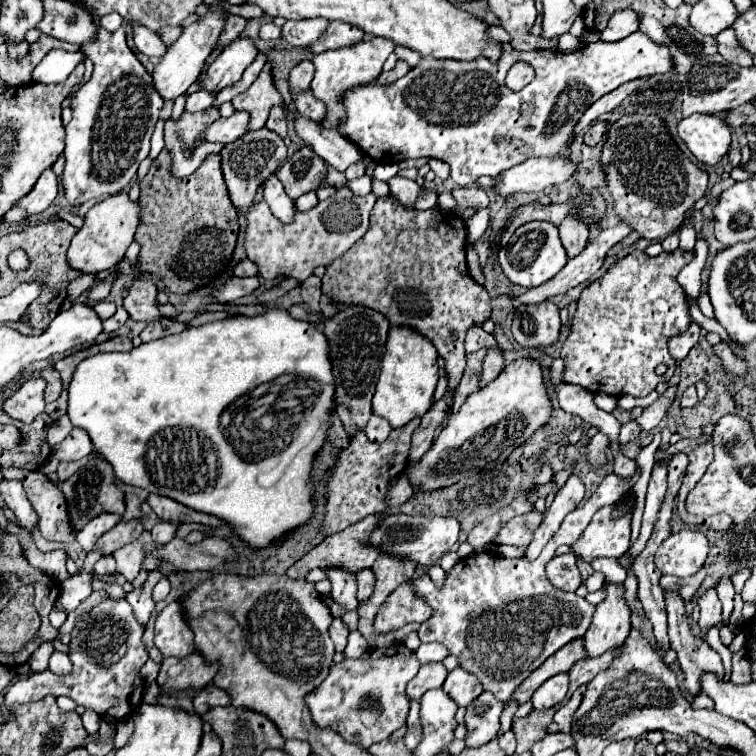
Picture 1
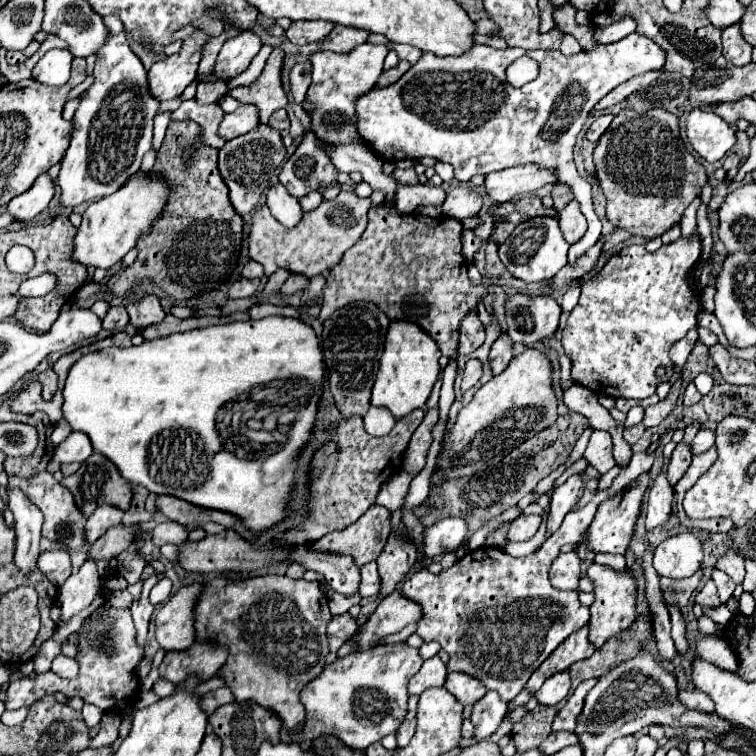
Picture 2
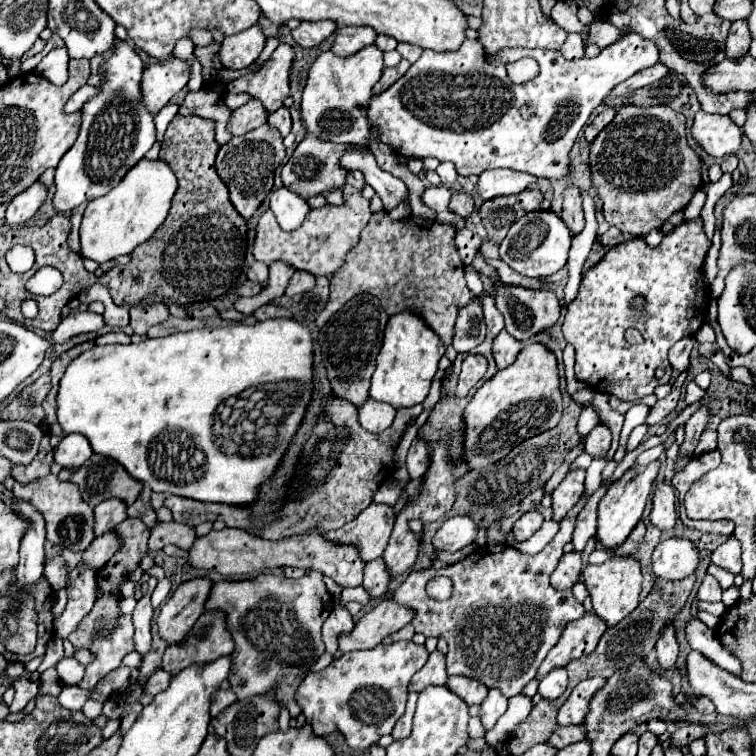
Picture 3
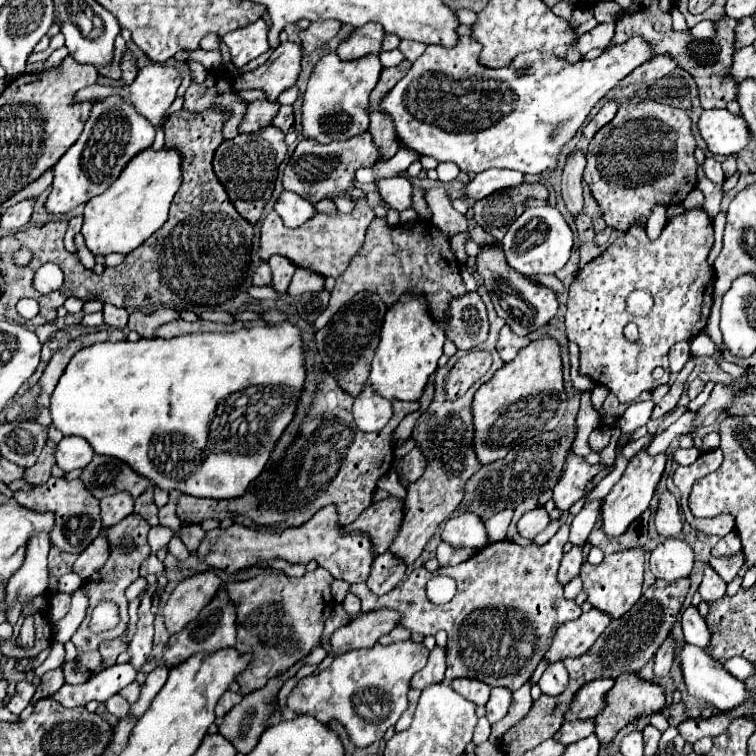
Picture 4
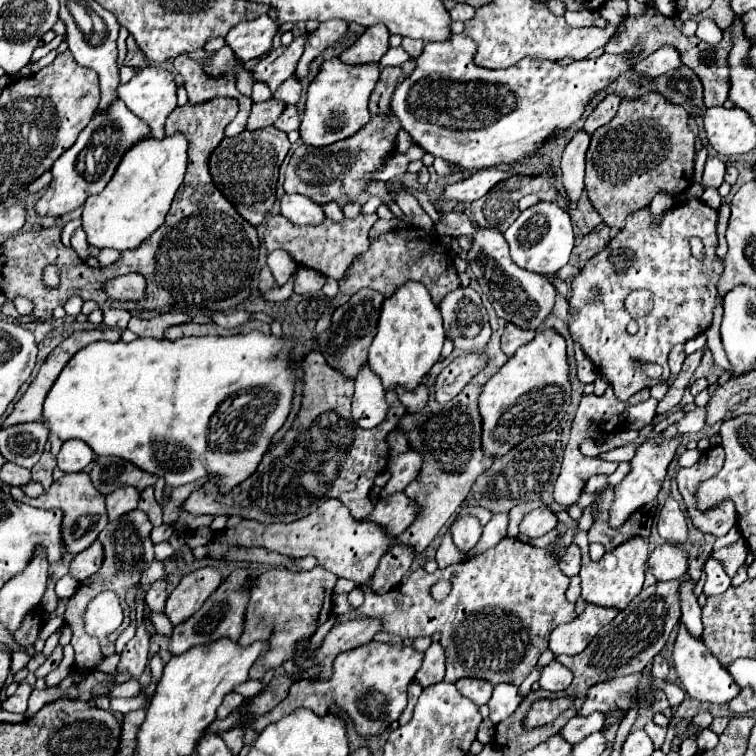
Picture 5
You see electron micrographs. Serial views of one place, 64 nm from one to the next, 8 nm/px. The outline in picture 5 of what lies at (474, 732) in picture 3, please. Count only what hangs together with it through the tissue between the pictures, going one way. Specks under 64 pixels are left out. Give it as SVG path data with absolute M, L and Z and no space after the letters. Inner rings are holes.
M485 718L479 726L476 740L480 741L483 744L488 744L493 741L494 734L495 725L490 721L489 718Z

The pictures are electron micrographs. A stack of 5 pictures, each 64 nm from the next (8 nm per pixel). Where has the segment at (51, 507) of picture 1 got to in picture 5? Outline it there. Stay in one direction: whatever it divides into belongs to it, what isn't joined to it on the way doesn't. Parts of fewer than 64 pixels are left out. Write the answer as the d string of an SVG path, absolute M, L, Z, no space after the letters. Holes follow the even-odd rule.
M86 472L64 474L60 480L54 480L52 486L42 496L30 498L24 504L44 508L44 510L50 510L50 508L62 510L62 514L64 514L62 544L64 544L64 548L68 548L68 552L72 556L86 550L98 538L98 534L104 530L104 526L108 524L108 518L106 518L106 512L104 512L104 496L100 496L100 492L96 492L96 488L92 488L92 482L88 480Z

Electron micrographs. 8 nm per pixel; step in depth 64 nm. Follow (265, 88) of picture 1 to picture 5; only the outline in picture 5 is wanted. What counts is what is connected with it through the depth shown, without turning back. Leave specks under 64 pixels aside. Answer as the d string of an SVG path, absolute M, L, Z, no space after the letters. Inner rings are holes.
M304 36L294 38L292 44L288 44L288 46L276 48L274 52L270 52L270 56L260 60L252 68L254 82L264 82L264 84L268 84L270 92L276 92L276 88L282 82L286 82L288 78L294 76L296 64L298 64L302 52L304 52Z

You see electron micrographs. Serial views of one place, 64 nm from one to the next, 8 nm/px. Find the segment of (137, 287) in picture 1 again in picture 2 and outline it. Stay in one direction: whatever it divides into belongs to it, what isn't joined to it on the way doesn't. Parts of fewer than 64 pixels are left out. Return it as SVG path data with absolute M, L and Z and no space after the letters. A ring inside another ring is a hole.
M146 294L142 298L130 300L126 304L126 310L130 314L130 324L138 330L142 330L150 324L158 324L166 316L166 312L162 310L162 306L154 294Z

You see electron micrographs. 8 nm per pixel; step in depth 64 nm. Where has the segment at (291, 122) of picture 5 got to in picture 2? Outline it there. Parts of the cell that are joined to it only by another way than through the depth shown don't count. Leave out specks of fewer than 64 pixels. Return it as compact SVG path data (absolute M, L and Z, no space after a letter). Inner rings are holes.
M282 108L282 110L276 110L276 112L270 116L268 126L274 128L274 130L278 130L280 136L286 136L286 134L288 134L288 126L290 126L290 120L288 120L286 110L284 110L284 108Z

